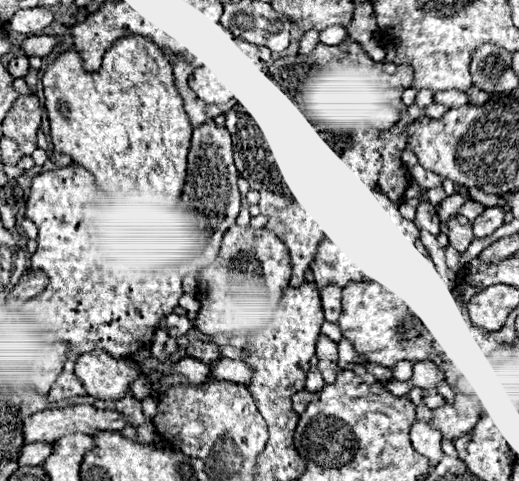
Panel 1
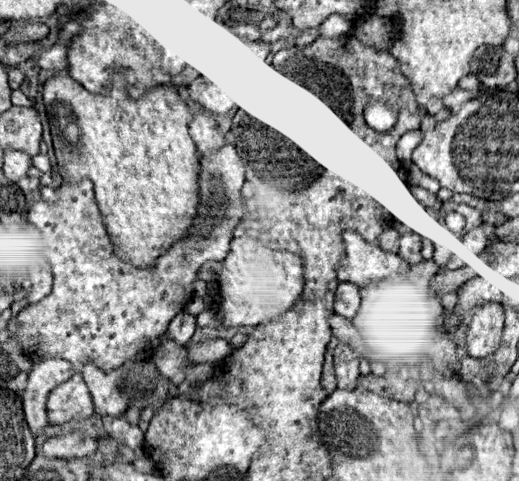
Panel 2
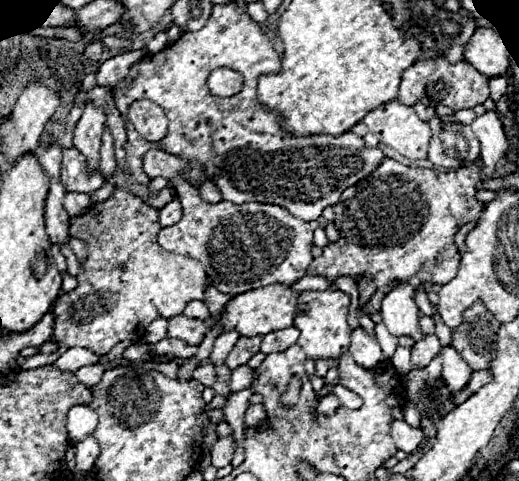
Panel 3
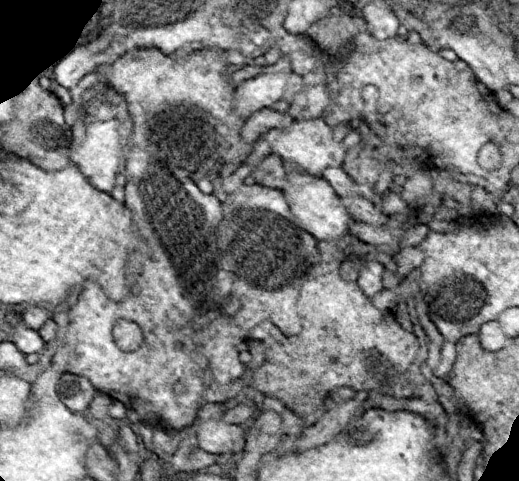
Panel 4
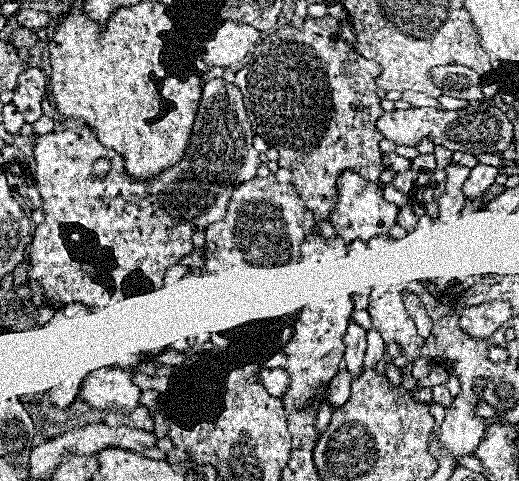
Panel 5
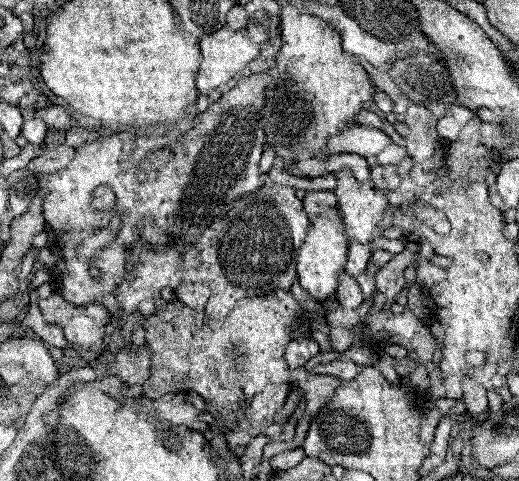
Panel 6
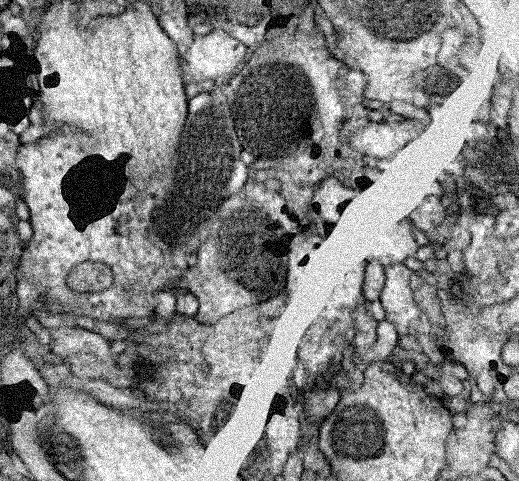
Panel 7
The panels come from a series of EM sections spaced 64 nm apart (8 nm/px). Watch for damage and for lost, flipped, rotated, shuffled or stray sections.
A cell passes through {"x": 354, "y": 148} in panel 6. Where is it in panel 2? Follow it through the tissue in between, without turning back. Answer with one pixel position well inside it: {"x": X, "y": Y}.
{"x": 487, "y": 147}

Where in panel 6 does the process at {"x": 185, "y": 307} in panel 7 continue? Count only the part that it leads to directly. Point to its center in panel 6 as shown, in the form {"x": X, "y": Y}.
{"x": 196, "y": 296}

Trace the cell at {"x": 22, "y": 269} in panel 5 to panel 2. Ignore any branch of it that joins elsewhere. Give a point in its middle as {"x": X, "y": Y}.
{"x": 41, "y": 273}

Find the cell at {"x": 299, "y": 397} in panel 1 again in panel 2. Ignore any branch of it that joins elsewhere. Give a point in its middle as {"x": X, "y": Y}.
{"x": 329, "y": 376}

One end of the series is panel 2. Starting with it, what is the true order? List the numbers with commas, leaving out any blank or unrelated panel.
2, 1, 5, 7, 3, 4, 6

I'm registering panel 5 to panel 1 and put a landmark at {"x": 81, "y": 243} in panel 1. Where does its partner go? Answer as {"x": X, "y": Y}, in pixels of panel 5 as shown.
{"x": 89, "y": 208}

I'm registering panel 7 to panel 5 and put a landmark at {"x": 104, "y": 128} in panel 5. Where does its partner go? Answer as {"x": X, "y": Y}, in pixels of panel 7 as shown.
{"x": 92, "y": 142}

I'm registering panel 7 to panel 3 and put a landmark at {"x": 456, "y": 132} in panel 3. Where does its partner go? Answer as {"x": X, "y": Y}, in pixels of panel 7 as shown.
{"x": 237, "y": 6}

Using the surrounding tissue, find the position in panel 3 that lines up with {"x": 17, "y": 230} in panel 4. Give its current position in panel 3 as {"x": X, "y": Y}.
{"x": 362, "y": 20}

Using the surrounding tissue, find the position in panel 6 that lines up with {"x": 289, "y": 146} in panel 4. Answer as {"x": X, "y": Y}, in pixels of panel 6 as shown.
{"x": 351, "y": 202}

